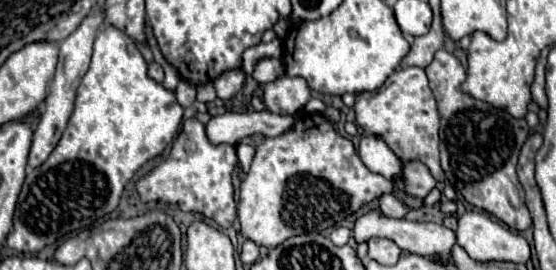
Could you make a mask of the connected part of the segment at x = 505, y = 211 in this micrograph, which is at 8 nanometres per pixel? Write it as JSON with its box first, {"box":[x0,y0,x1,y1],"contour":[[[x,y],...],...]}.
{"box":[425,49,533,231],"contour":[[[441,49],[435,53],[433,63],[425,69],[429,87],[435,95],[441,117],[441,167],[449,183],[465,197],[467,203],[495,215],[511,229],[525,231],[533,225],[525,205],[525,193],[517,179],[515,167],[523,141],[529,135],[525,119],[515,119],[503,109],[495,109],[485,101],[477,101],[461,93],[459,85],[465,81],[465,67],[459,59]]]}

